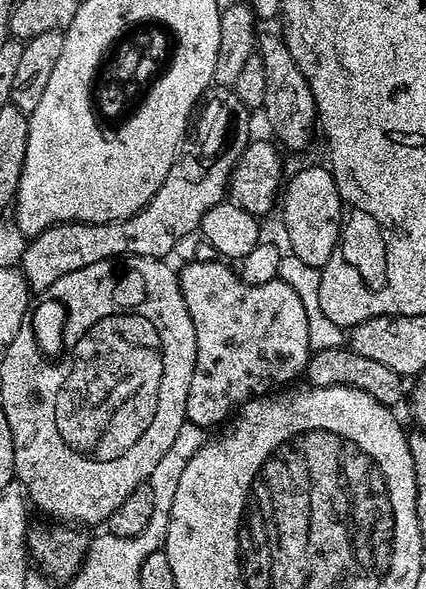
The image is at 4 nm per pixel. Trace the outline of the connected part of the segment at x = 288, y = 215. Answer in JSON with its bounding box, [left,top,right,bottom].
[280,164,342,270]

